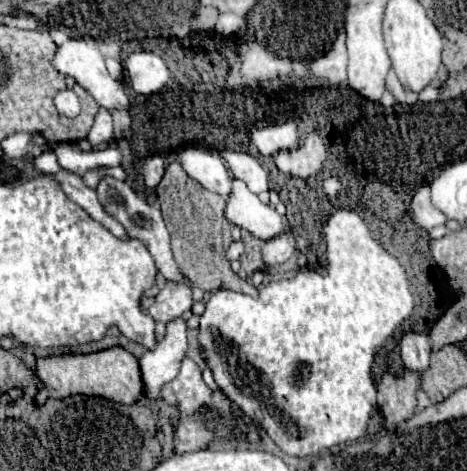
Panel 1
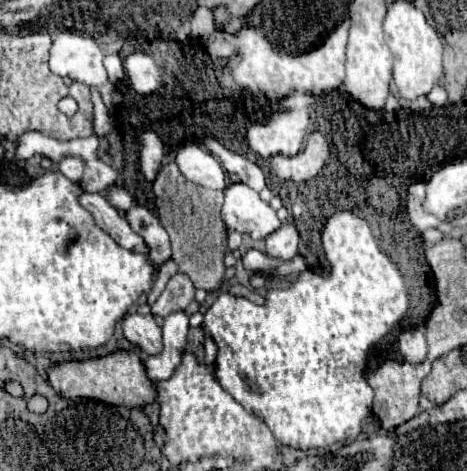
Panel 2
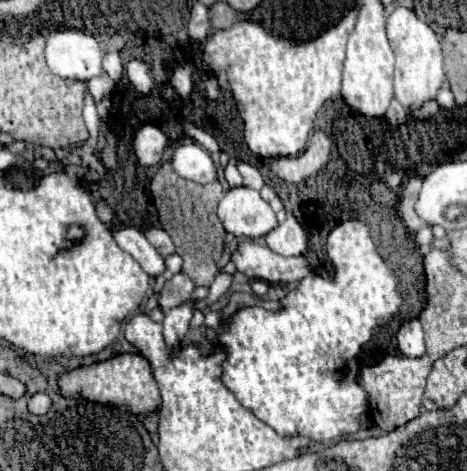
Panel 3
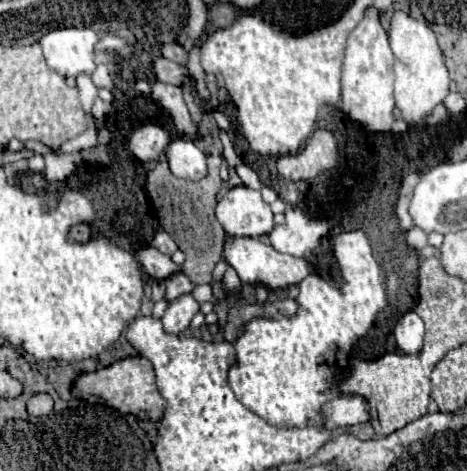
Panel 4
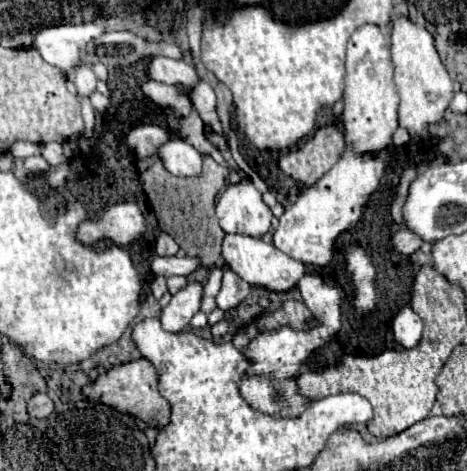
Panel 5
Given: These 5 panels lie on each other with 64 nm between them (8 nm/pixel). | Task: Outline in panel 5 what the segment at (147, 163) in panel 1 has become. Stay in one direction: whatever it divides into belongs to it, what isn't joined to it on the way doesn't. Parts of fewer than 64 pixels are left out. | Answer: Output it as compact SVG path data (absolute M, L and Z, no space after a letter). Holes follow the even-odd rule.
M154 124L136 126L126 136L128 146L134 150L134 154L138 158L154 156L156 148L160 148L160 144L164 144L166 140L168 140L168 132L160 126L154 126Z

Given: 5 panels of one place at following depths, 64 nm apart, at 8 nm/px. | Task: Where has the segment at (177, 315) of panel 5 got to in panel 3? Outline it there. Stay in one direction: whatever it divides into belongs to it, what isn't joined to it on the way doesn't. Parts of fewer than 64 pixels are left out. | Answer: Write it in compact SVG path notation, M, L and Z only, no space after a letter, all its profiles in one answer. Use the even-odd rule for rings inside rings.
M190 300L190 302L184 302L184 304L172 308L170 312L166 312L162 326L164 326L164 336L166 336L169 348L178 349L182 338L188 332L194 310L196 310L194 302Z

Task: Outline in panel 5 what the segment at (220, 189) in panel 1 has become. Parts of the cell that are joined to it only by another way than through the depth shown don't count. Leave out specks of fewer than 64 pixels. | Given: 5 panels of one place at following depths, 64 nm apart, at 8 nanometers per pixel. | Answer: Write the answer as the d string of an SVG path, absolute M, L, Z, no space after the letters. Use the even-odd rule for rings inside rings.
M172 138L162 144L156 156L162 160L164 168L174 176L198 176L202 170L200 152L182 138Z

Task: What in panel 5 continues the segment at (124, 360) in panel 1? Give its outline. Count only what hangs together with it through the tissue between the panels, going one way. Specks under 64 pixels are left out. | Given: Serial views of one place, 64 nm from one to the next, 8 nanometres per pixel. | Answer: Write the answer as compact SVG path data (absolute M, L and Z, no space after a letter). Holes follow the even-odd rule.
M140 358L136 362L128 362L128 364L122 364L122 366L108 370L96 382L86 386L84 394L102 402L102 404L112 406L120 412L132 414L132 416L140 418L142 422L146 422L148 426L154 426L154 428L164 428L170 422L170 414L172 414L170 404L160 396L158 372L146 358Z

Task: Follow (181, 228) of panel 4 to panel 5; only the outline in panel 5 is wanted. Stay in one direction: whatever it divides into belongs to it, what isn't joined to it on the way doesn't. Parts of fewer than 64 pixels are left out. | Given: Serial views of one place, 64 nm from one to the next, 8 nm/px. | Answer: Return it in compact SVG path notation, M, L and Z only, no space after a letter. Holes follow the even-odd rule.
M210 156L204 158L204 168L200 176L194 178L178 178L172 174L166 174L166 170L154 170L154 166L150 166L146 172L140 174L140 182L142 188L148 196L148 202L152 206L152 212L158 220L158 226L162 232L170 234L178 246L188 254L188 256L204 256L204 274L198 276L190 276L194 280L204 280L208 274L208 268L214 266L220 260L220 244L224 238L224 230L218 226L218 218L216 218L216 194L222 190L226 178L238 172L240 178L250 178L246 172L242 170L234 170L230 166L220 166L216 164Z

